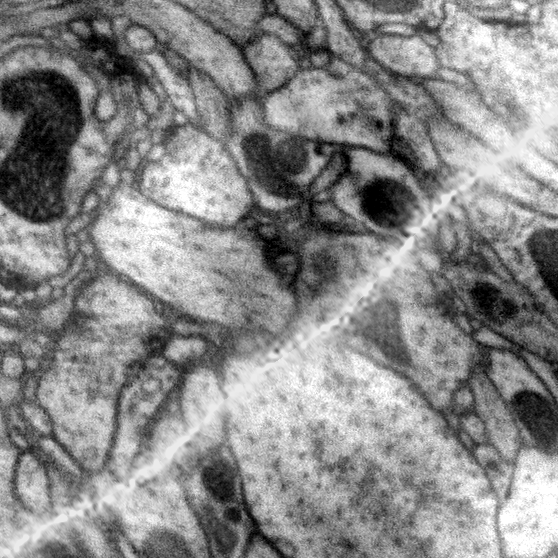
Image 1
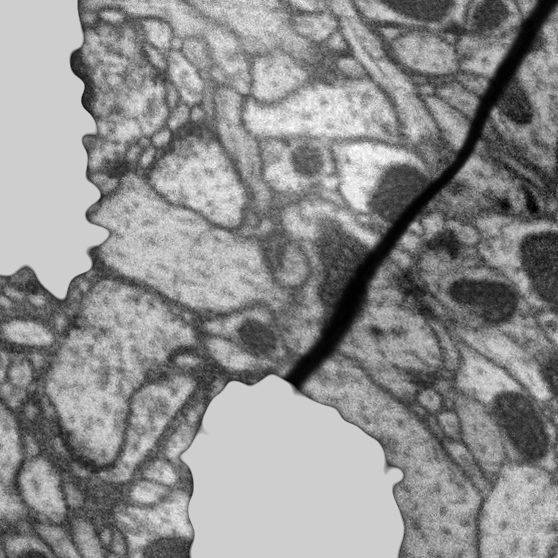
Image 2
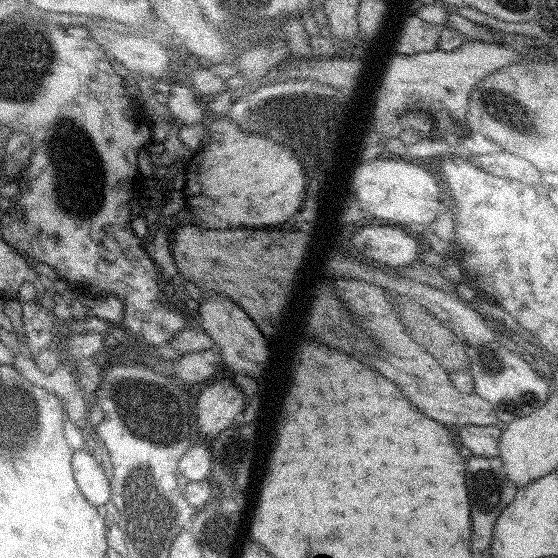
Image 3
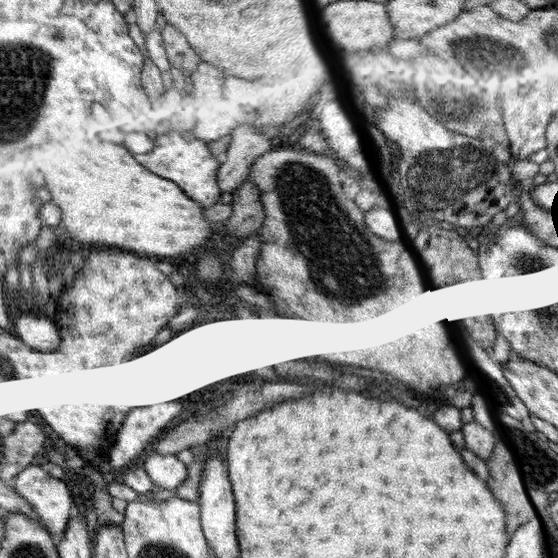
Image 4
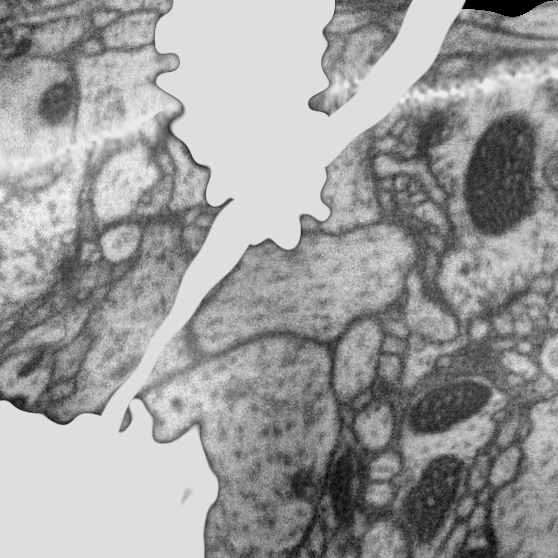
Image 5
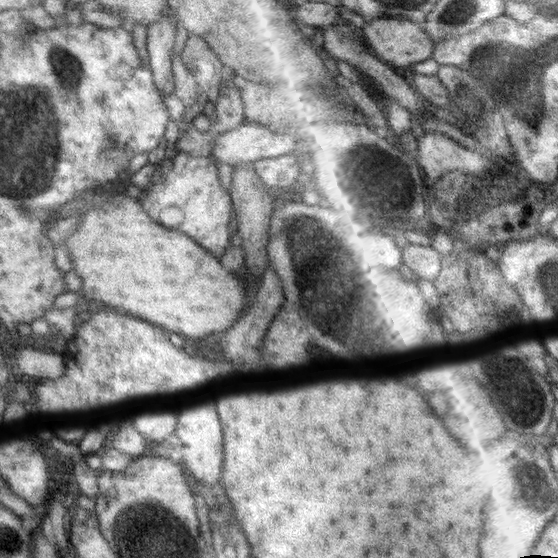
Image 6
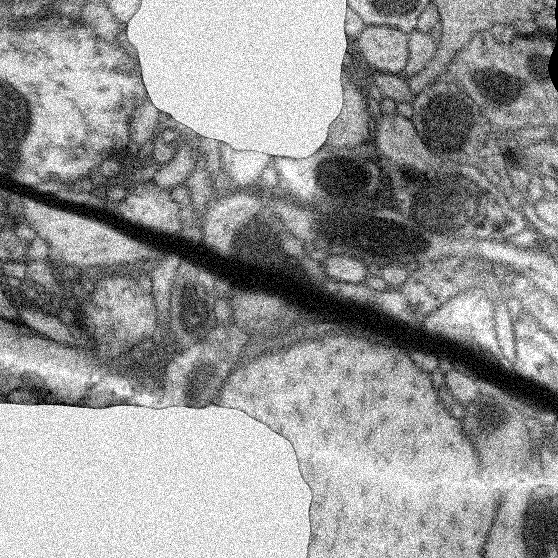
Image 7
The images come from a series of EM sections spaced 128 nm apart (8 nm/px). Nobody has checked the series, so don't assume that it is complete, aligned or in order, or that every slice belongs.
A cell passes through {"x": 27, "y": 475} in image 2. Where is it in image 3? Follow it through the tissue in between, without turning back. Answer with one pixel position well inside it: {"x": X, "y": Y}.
{"x": 92, "y": 479}

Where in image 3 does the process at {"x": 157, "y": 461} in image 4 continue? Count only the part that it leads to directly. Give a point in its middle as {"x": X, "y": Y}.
{"x": 220, "y": 403}

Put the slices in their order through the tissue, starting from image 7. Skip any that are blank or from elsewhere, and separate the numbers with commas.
7, 4, 6, 2, 1, 5, 3

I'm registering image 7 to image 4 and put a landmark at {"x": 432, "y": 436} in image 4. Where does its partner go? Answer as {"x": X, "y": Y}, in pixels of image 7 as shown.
{"x": 418, "y": 378}

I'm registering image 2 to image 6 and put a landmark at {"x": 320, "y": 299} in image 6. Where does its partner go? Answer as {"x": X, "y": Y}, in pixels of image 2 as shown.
{"x": 333, "y": 278}

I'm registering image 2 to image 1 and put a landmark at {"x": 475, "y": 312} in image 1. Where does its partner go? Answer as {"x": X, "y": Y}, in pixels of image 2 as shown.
{"x": 454, "y": 311}

